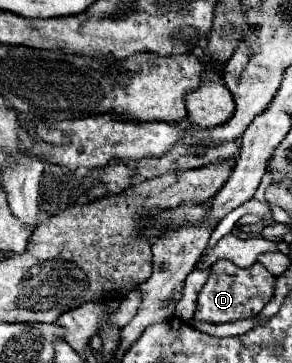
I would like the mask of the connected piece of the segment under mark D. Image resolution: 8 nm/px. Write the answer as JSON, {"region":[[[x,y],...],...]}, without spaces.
{"region":[[[217,260],[211,266],[209,280],[205,282],[205,286],[199,292],[197,310],[191,320],[209,322],[209,324],[223,324],[223,322],[253,318],[271,300],[273,288],[275,288],[275,276],[271,272],[267,272],[267,268],[263,268],[259,262],[245,270],[245,268],[235,266],[229,260]]]}

